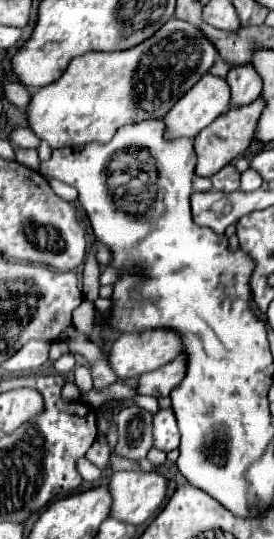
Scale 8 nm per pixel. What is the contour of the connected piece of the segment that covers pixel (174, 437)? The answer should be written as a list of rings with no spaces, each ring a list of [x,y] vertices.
[[[160,409],[154,415],[154,445],[162,451],[172,451],[180,443],[180,433],[176,425],[176,415],[172,409]]]

